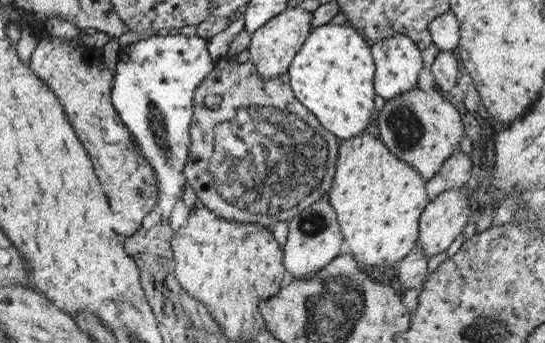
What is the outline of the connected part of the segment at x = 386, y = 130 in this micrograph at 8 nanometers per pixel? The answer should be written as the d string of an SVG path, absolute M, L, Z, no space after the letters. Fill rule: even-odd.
M418 86L386 100L376 117L379 140L394 158L410 164L424 179L432 178L450 154L458 149L464 124L457 108L433 88L423 91Z

